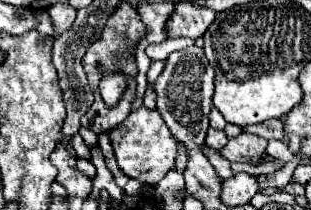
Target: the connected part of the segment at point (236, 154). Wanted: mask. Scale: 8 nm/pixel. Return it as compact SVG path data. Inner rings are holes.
M241 132L237 138L229 138L229 142L221 148L221 156L225 156L229 162L251 162L261 160L261 154L265 154L267 142L255 134Z

